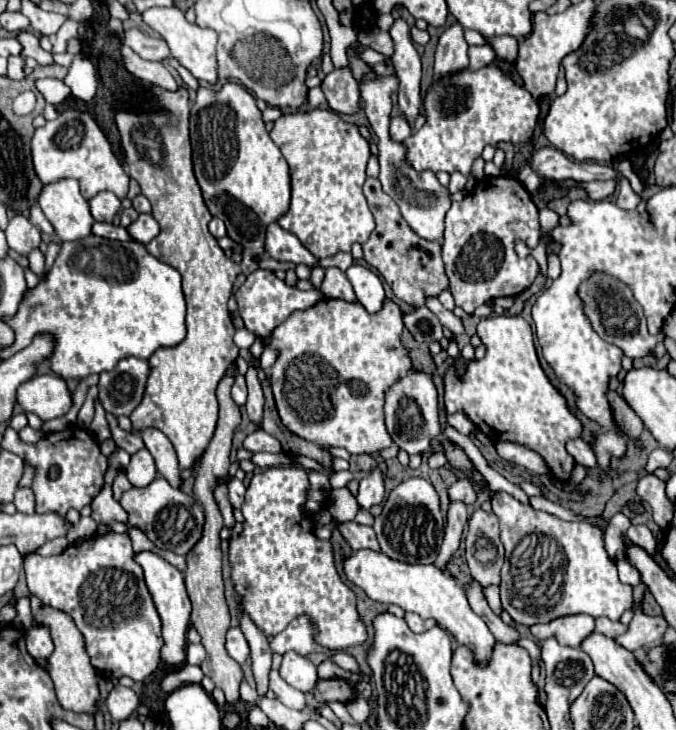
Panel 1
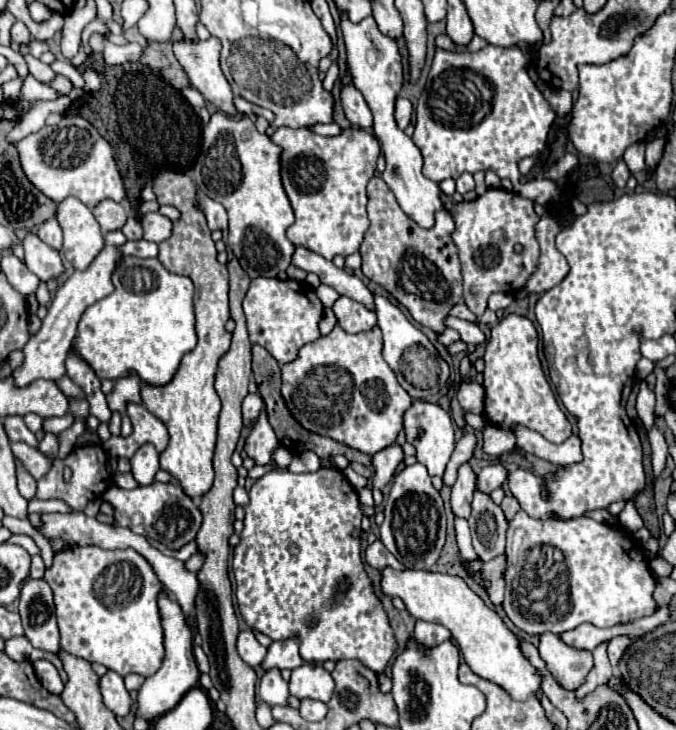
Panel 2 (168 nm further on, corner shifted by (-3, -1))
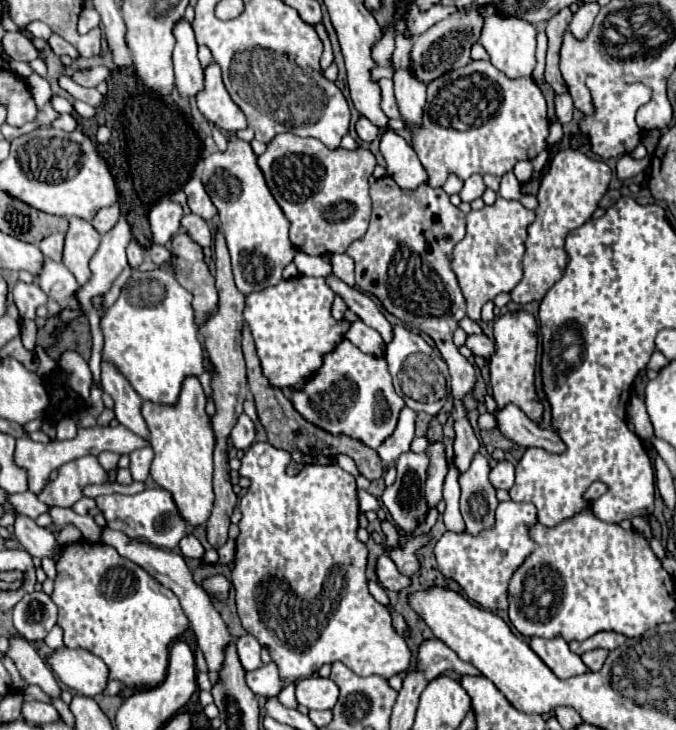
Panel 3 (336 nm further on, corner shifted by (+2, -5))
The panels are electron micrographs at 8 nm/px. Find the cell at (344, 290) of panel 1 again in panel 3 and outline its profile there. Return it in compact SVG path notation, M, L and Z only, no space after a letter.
M355 321L351 325L351 329L347 331L347 339L363 353L369 353L369 355L381 355L385 353L385 341L381 339L381 335L367 327L363 321Z

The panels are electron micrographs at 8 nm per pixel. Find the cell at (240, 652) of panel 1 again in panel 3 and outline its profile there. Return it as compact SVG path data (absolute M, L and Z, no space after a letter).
M243 635L235 641L237 647L237 655L241 659L241 665L245 671L253 671L257 667L261 667L261 645L257 643L257 639L253 635Z

